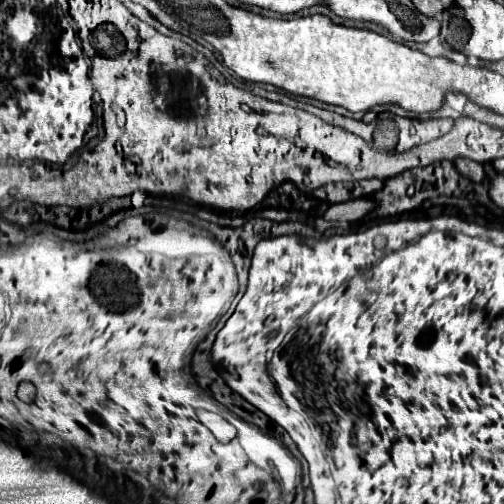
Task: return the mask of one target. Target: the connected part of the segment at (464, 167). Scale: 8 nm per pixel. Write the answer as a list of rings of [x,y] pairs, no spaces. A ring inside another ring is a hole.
[[[455,158],[455,166],[457,166],[457,170],[459,170],[463,176],[471,178],[473,182],[481,182],[481,180],[485,178],[483,164],[479,164],[479,162],[475,162],[475,160],[467,160],[467,158]]]

